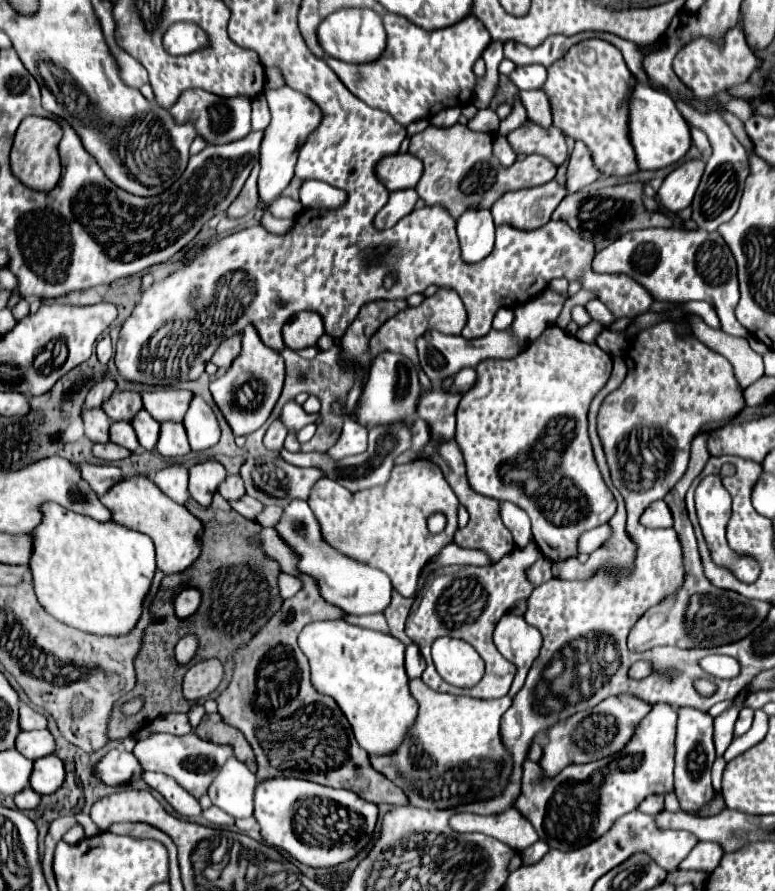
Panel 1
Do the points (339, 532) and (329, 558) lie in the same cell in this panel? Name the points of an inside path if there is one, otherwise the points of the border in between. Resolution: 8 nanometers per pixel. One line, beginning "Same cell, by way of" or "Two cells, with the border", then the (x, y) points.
Two cells, with the border (310, 506), (320, 524), (322, 539), (340, 553), (345, 554), (346, 557), (353, 558), (354, 561), (359, 561), (369, 566)

